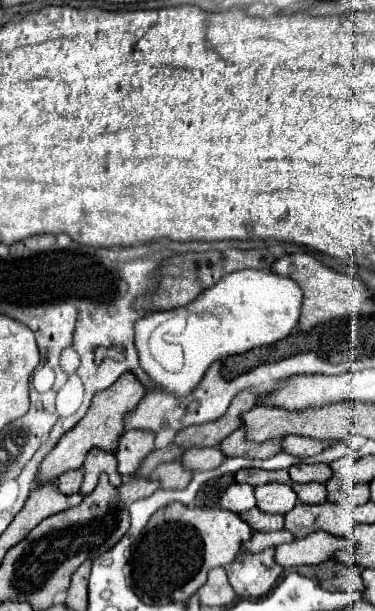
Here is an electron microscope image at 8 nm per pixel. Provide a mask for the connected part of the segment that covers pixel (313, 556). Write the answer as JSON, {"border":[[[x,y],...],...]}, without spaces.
{"border":[[[313,532],[305,538],[281,544],[275,548],[275,562],[283,568],[295,568],[301,564],[321,564],[335,550],[353,546],[351,540],[329,536],[327,532]]]}

